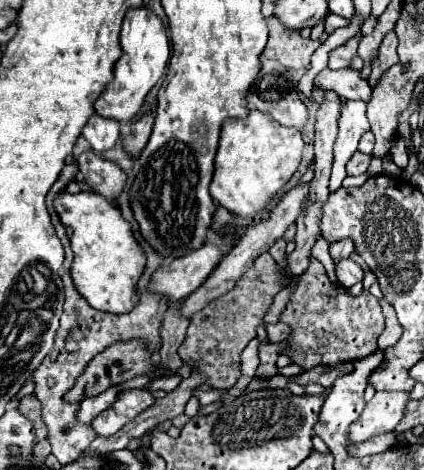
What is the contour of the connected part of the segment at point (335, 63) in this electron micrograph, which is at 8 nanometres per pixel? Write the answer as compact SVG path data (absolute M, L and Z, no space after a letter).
M357 33L355 37L351 37L345 45L337 47L335 51L331 51L329 55L329 69L343 69L343 67L349 67L353 57L357 57L357 47L359 47L359 41L361 41L361 33Z

